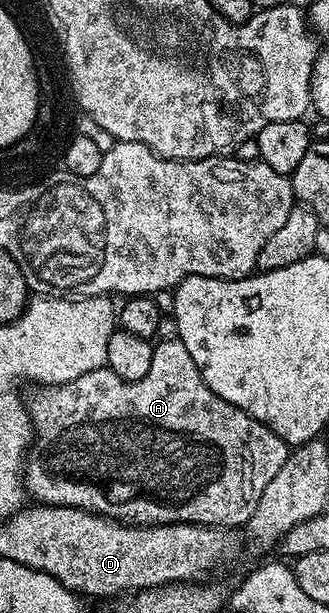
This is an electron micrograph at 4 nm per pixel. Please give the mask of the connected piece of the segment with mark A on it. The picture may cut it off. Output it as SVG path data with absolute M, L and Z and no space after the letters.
M179 338L160 339L153 346L150 369L146 371L141 379L128 383L118 373L109 371L107 366L94 369L90 373L82 373L69 383L54 383L51 385L40 385L36 391L26 399L28 415L32 418L32 430L34 438L31 448L26 456L26 474L24 485L29 496L33 500L44 505L55 505L58 507L83 507L94 515L107 515L118 523L129 525L155 525L158 523L198 523L206 527L221 527L224 529L240 529L247 524L248 519L258 506L258 497L262 497L262 489L270 485L270 480L278 469L286 461L290 450L289 444L282 442L277 435L266 425L262 425L254 417L250 417L242 409L230 405L222 397L218 397L202 381L202 373L198 373L198 365L194 365L194 357L182 345Z

